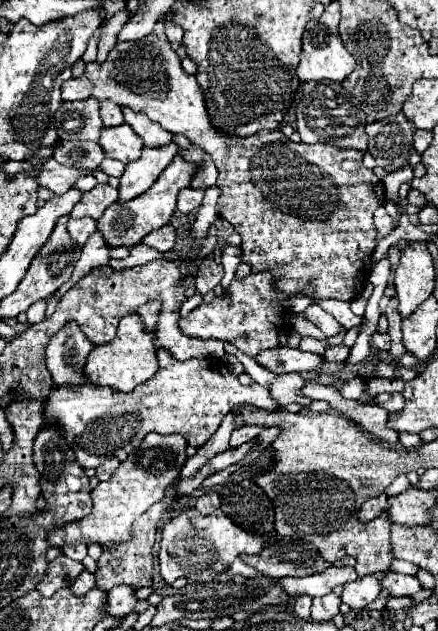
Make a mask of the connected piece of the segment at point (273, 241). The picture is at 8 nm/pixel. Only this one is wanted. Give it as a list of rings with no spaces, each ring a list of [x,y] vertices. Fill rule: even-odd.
[[[158,21],[154,31],[138,41],[118,43],[106,63],[88,63],[82,77],[72,77],[62,87],[62,99],[88,99],[94,95],[98,101],[110,99],[118,105],[128,105],[134,111],[146,113],[152,121],[160,123],[170,133],[186,135],[194,145],[204,147],[218,167],[216,187],[222,191],[218,197],[218,213],[226,219],[236,233],[240,233],[242,261],[250,265],[252,273],[270,271],[274,287],[280,293],[302,293],[312,283],[310,297],[352,301],[366,285],[372,269],[372,253],[378,243],[378,231],[372,221],[372,213],[384,203],[384,185],[372,169],[362,165],[364,153],[358,149],[338,149],[332,143],[294,143],[282,135],[282,131],[258,131],[252,137],[234,137],[220,133],[206,111],[204,93],[194,75],[184,73],[178,55],[172,51],[164,33],[164,23]]]

